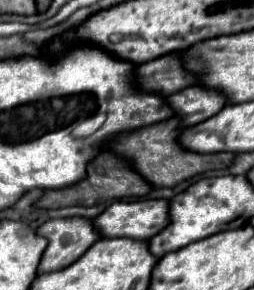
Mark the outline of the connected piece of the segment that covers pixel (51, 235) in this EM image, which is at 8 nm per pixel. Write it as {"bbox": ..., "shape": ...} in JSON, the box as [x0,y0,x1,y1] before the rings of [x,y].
{"bbox":[36,218,96,274],"shape":[[[88,218],[48,220],[36,230],[36,234],[48,238],[48,246],[38,264],[38,274],[70,266],[96,242],[96,230],[92,230]]]}

